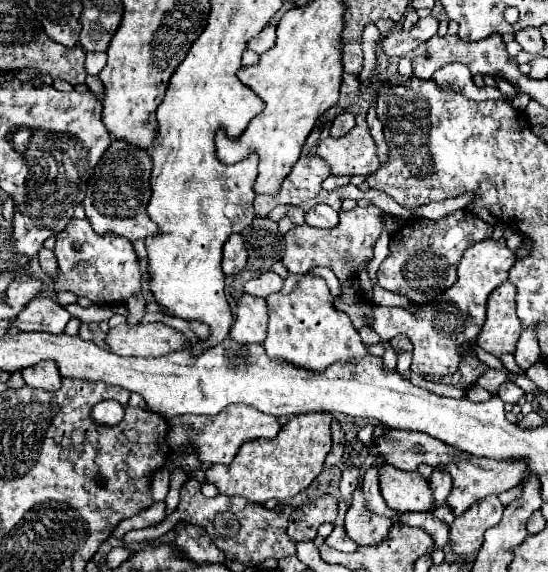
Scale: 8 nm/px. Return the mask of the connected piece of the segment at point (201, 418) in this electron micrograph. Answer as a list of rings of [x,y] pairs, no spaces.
[[[230,405],[214,417],[210,417],[210,415],[178,415],[178,417],[172,417],[168,421],[166,441],[174,453],[184,453],[186,447],[190,445],[192,449],[196,449],[196,457],[202,463],[228,465],[246,439],[276,437],[276,433],[280,429],[282,429],[282,425],[278,423],[276,417],[264,415],[264,413],[260,413],[248,405]]]

